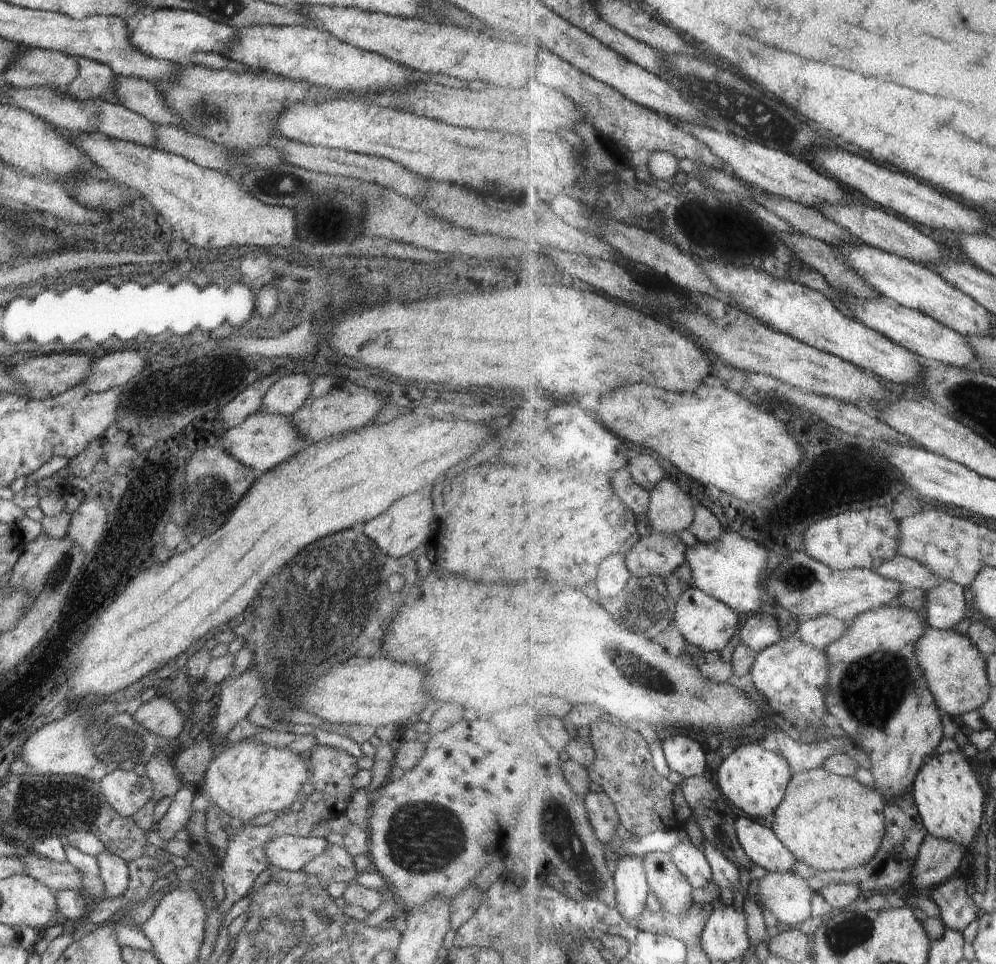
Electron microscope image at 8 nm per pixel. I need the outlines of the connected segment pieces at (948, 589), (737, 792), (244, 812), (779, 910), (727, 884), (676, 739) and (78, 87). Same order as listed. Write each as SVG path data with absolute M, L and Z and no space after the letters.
M946 581L938 588L928 591L928 610L925 615L933 629L955 631L956 626L968 618L966 617L966 606L968 605L965 586L957 582Z
M760 744L742 746L724 764L721 764L718 775L719 786L724 796L752 819L774 815L780 804L784 802L788 786L794 778L788 760L780 758L774 752L768 752Z
M243 738L236 744L228 743L219 749L208 765L197 791L220 808L223 819L252 820L266 812L281 812L297 807L298 792L308 788L310 773L305 760L294 750L256 744Z
M765 872L755 877L753 890L762 896L762 905L766 906L780 922L780 927L791 928L795 924L802 924L813 916L812 897L816 890L810 888L808 880L794 873Z
M705 835L701 840L701 846L714 868L714 878L716 878L716 882L718 882L724 890L726 890L726 888L732 888L735 892L738 891L741 886L740 868L738 864L734 864L734 860L730 860L730 858L720 850L720 846L714 846Z
M672 736L664 740L663 746L671 770L677 770L684 778L706 774L708 756L698 740L686 736Z
M76 56L76 64L78 64L78 76L62 89L62 92L70 98L88 102L88 100L113 99L114 84L116 84L116 76L106 64L88 60L88 58L78 58Z

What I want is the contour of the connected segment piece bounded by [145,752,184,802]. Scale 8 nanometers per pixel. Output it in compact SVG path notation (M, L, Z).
M154 754L152 760L145 764L146 775L153 786L153 799L158 802L173 796L183 787L183 783L175 772L173 762L164 754Z

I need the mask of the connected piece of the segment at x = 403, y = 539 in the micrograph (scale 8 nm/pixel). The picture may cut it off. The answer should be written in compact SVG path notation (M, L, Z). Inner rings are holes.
M410 494L406 498L400 498L382 516L364 522L364 534L390 558L409 556L420 544L428 541L434 518L432 506L432 498L424 494Z

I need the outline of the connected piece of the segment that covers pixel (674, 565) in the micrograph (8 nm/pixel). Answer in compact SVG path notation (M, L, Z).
M655 531L642 537L627 556L632 574L640 578L658 575L666 579L687 562L688 547L678 537L678 532Z

